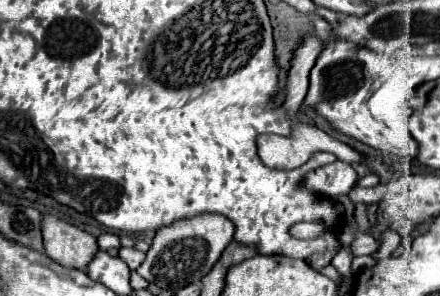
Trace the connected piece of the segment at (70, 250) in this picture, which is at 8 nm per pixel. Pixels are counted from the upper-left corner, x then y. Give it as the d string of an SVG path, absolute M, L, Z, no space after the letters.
M44 216L42 236L46 254L60 266L86 272L90 258L98 252L96 238L56 216Z

